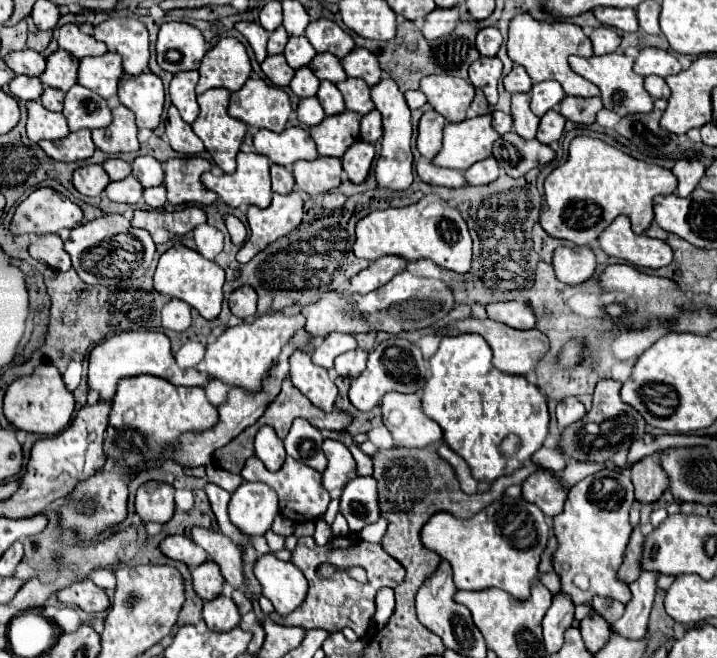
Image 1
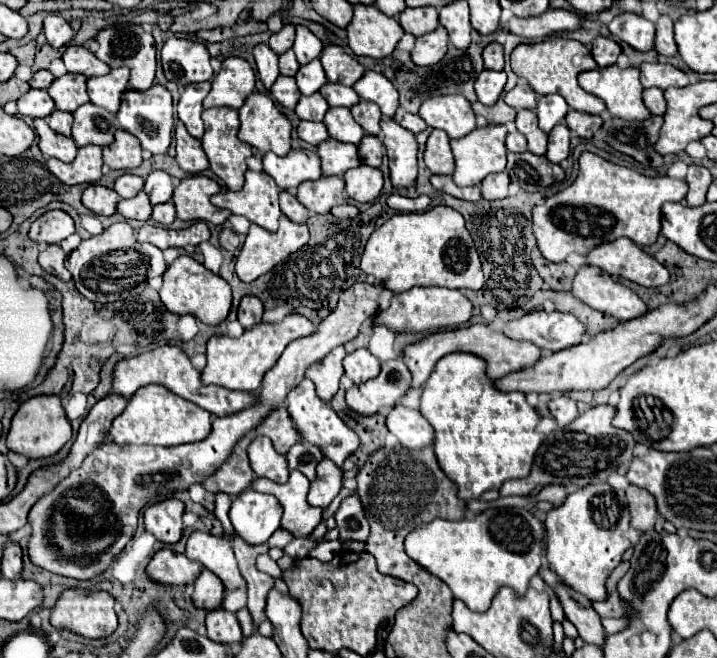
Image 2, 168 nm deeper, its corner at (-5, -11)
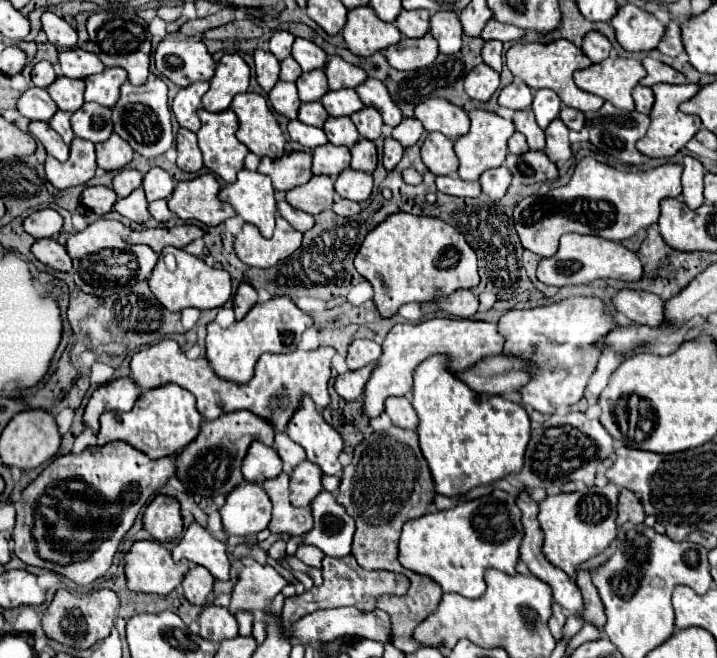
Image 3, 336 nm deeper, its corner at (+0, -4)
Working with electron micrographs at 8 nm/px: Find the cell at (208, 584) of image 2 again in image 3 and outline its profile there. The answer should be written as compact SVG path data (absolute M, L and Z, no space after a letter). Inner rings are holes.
M194 565L184 581L182 581L182 591L184 591L184 597L194 603L194 605L204 605L208 601L208 595L212 593L214 589L214 577L212 573L208 573L208 569L200 567L200 565Z

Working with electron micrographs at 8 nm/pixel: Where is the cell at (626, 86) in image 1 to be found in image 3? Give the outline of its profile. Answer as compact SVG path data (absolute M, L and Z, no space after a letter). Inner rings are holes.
M604 59L574 73L574 81L580 89L590 91L604 101L610 101L618 109L634 111L632 89L644 77L644 67L636 59Z

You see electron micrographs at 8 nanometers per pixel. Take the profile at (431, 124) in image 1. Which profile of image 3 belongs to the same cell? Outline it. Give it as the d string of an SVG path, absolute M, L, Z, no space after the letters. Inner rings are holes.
M428 133L422 143L422 161L434 175L454 175L458 169L452 141L442 133Z

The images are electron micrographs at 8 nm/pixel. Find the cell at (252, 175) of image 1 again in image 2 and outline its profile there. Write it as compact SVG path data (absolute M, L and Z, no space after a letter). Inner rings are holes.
M245 172L245 186L239 192L219 192L211 198L217 208L245 216L249 222L275 232L279 228L279 188L265 172Z

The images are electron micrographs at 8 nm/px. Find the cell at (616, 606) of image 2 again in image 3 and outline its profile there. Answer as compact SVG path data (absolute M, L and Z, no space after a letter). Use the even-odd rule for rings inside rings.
M580 569L578 577L576 577L576 583L580 585L580 591L584 593L584 603L586 603L586 607L584 607L584 621L590 621L590 623L594 623L598 627L604 627L606 613L604 613L602 599L598 595L598 589L592 583L592 571Z

